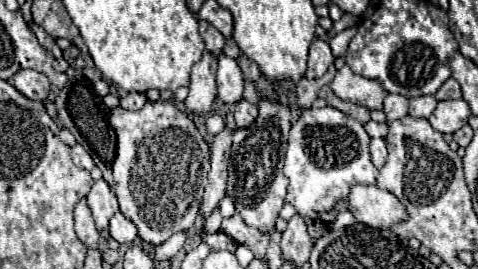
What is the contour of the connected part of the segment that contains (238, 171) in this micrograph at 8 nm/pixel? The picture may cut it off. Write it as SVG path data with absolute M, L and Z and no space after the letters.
M259 97L257 119L245 129L237 129L233 135L227 195L235 201L235 209L237 213L241 213L247 225L259 229L273 229L279 209L285 203L289 181L283 173L283 163L285 163L293 113L295 111L289 105L271 101L267 97Z

